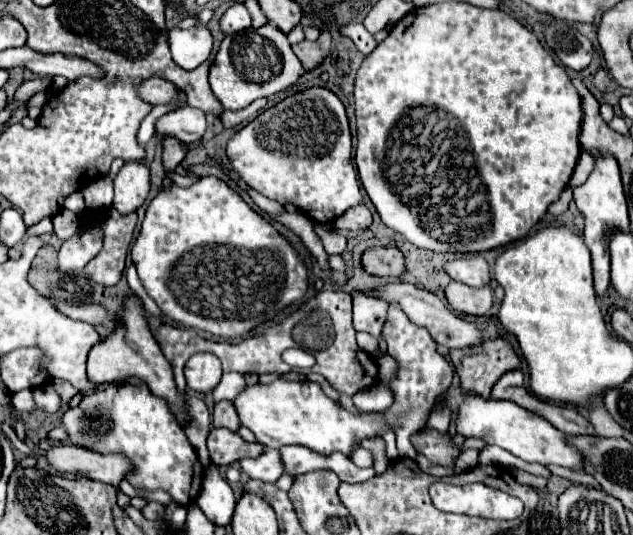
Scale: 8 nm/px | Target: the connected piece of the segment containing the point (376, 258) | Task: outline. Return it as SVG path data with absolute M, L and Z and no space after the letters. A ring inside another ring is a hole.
M372 248L366 250L362 256L362 266L366 268L368 274L374 276L392 276L392 278L402 278L406 274L404 266L404 256L398 248Z

